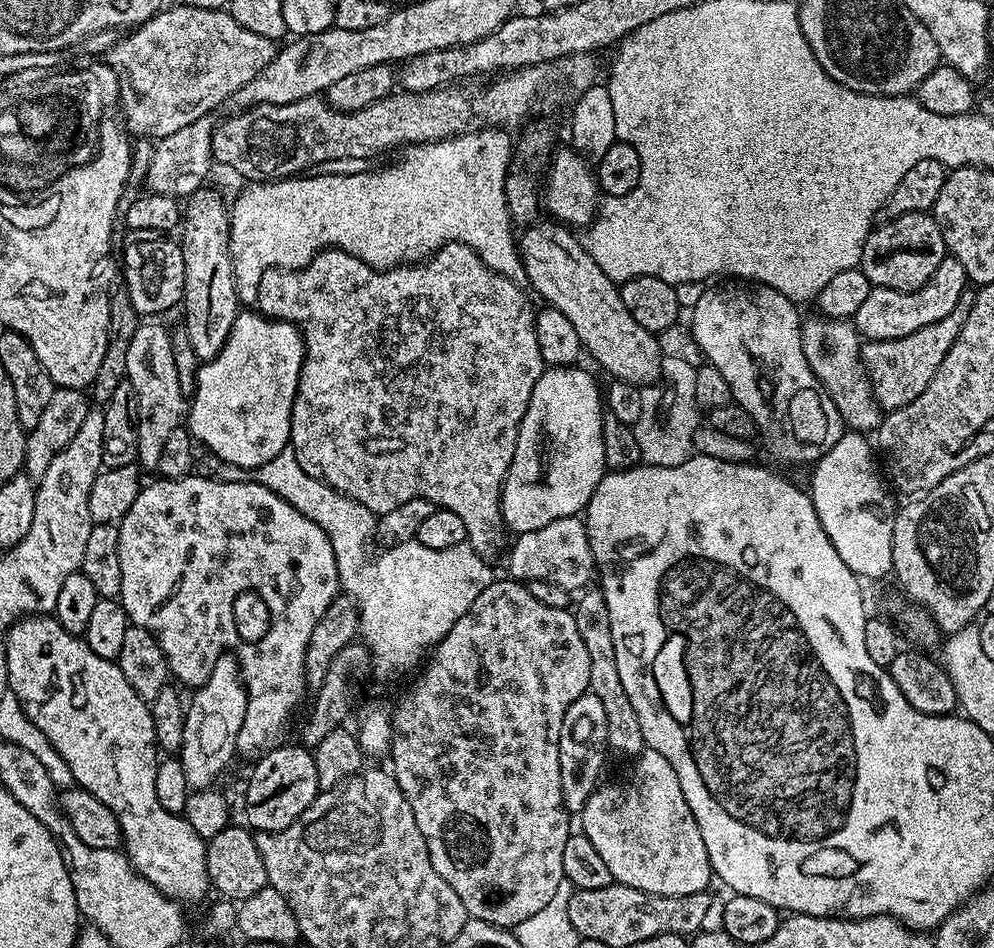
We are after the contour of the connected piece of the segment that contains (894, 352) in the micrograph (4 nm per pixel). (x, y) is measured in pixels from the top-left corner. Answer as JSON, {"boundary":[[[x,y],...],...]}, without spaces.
{"boundary":[[[966,290],[962,298],[958,298],[958,306],[954,306],[954,310],[946,314],[946,318],[938,318],[938,322],[930,322],[930,326],[914,330],[914,334],[893,340],[869,340],[861,347],[860,358],[868,372],[872,393],[876,395],[881,409],[906,406],[914,402],[914,398],[918,398],[918,394],[922,394],[926,386],[930,386],[930,378],[934,378],[938,366],[942,366],[942,358],[946,358],[950,346],[954,346],[954,338],[958,338],[962,325],[970,315],[970,306],[974,306],[975,297],[975,291]]]}

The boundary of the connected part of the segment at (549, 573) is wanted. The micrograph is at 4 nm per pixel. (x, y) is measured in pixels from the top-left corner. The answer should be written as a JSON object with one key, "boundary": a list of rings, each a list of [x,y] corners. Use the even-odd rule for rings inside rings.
{"boundary":[[[579,515],[566,518],[558,518],[557,521],[550,522],[549,525],[542,526],[541,529],[530,530],[519,533],[515,537],[516,545],[512,548],[512,553],[508,556],[507,575],[513,580],[527,582],[529,580],[545,580],[554,586],[562,586],[568,592],[575,593],[577,590],[584,590],[589,587],[590,581],[596,572],[594,554],[590,548],[590,538],[584,525],[583,519]]]}

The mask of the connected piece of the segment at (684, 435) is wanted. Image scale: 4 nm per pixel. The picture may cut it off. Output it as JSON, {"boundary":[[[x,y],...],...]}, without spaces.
{"boundary":[[[663,357],[661,359],[661,375],[672,385],[673,392],[665,424],[660,429],[652,423],[656,418],[656,400],[650,394],[644,394],[642,396],[642,412],[640,412],[639,420],[633,426],[632,433],[642,452],[662,450],[659,459],[664,464],[681,465],[694,454],[693,436],[702,426],[702,409],[695,393],[695,385],[698,383],[697,368],[679,359]]]}

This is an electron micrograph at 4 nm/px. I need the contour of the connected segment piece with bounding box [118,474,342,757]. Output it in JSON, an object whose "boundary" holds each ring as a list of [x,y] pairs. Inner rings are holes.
{"boundary":[[[189,474],[183,476],[180,480],[156,478],[153,484],[145,483],[141,487],[138,498],[134,498],[134,506],[130,506],[130,510],[126,510],[126,514],[120,519],[118,525],[120,529],[118,534],[118,562],[122,562],[122,590],[118,599],[120,605],[126,610],[129,621],[137,628],[145,628],[147,632],[156,637],[156,641],[160,643],[160,648],[164,651],[164,657],[168,659],[169,673],[175,679],[177,676],[182,683],[192,684],[192,686],[199,686],[207,682],[211,671],[214,670],[217,658],[225,651],[224,643],[227,642],[228,636],[231,637],[234,633],[232,607],[236,597],[241,596],[244,592],[256,592],[264,599],[268,607],[268,613],[272,615],[272,624],[269,626],[268,633],[263,641],[263,648],[265,647],[264,652],[268,655],[272,668],[258,669],[256,672],[257,680],[250,681],[249,679],[247,681],[248,712],[245,714],[240,738],[236,744],[236,751],[240,756],[253,755],[252,757],[255,757],[257,754],[267,752],[269,748],[277,747],[285,739],[284,731],[287,730],[288,723],[291,722],[292,715],[295,714],[296,707],[299,706],[304,692],[306,693],[304,659],[306,658],[306,646],[310,642],[310,633],[314,630],[314,626],[318,626],[318,618],[322,618],[322,614],[326,614],[326,606],[330,606],[330,602],[342,588],[338,566],[334,558],[334,546],[330,546],[330,538],[326,538],[322,526],[310,522],[310,518],[306,518],[306,514],[298,514],[298,510],[294,510],[294,506],[290,506],[290,502],[278,498],[278,494],[266,490],[266,486],[249,482],[247,479],[219,478],[220,480],[211,480],[208,476],[196,475]]]}

